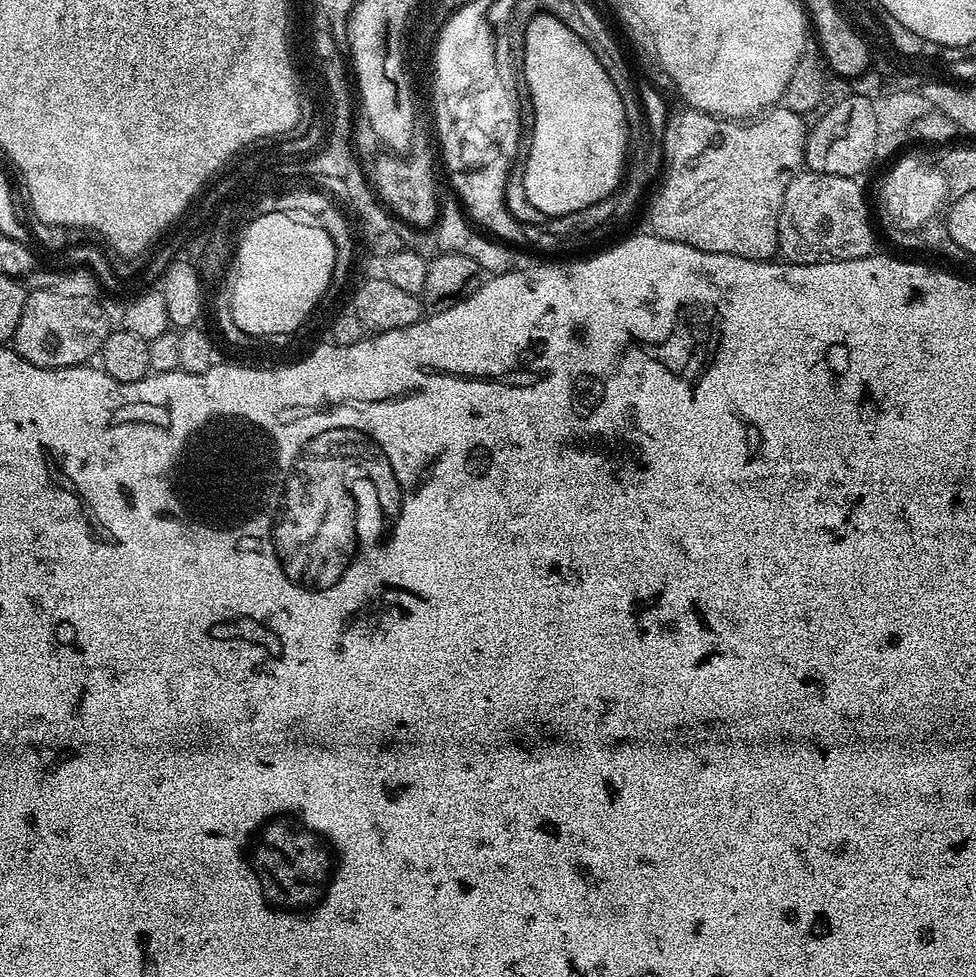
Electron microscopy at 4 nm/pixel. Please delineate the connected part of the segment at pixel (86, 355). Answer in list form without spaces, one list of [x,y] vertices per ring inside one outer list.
[[[43,286],[24,297],[22,318],[10,341],[18,355],[39,368],[78,368],[99,353],[110,331],[106,308],[96,308],[88,300],[68,300],[68,296],[52,296]]]

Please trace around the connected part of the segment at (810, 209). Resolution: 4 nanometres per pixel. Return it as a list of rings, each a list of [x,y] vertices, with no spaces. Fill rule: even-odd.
[[[801,171],[786,186],[786,194],[782,198],[780,217],[778,218],[778,252],[789,264],[821,264],[831,260],[853,260],[873,255],[876,236],[872,233],[874,220],[868,217],[868,200],[860,189],[861,181],[850,176],[838,174],[822,174],[821,172]]]

